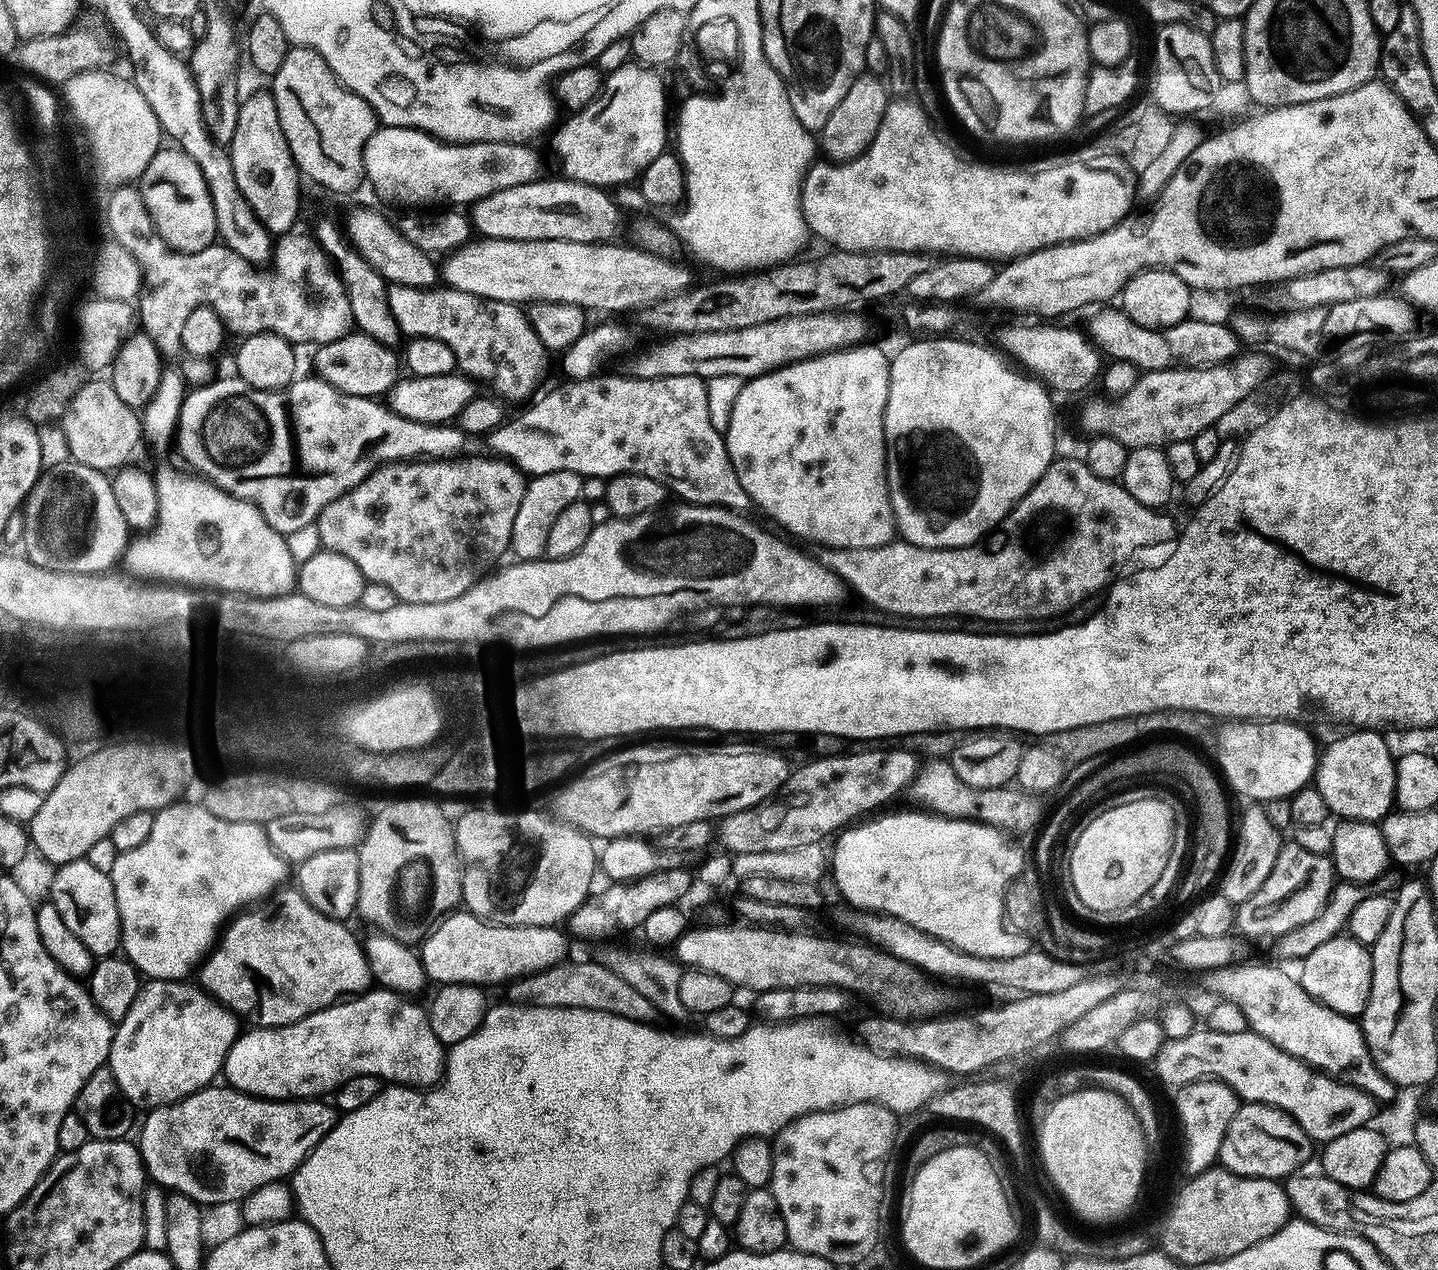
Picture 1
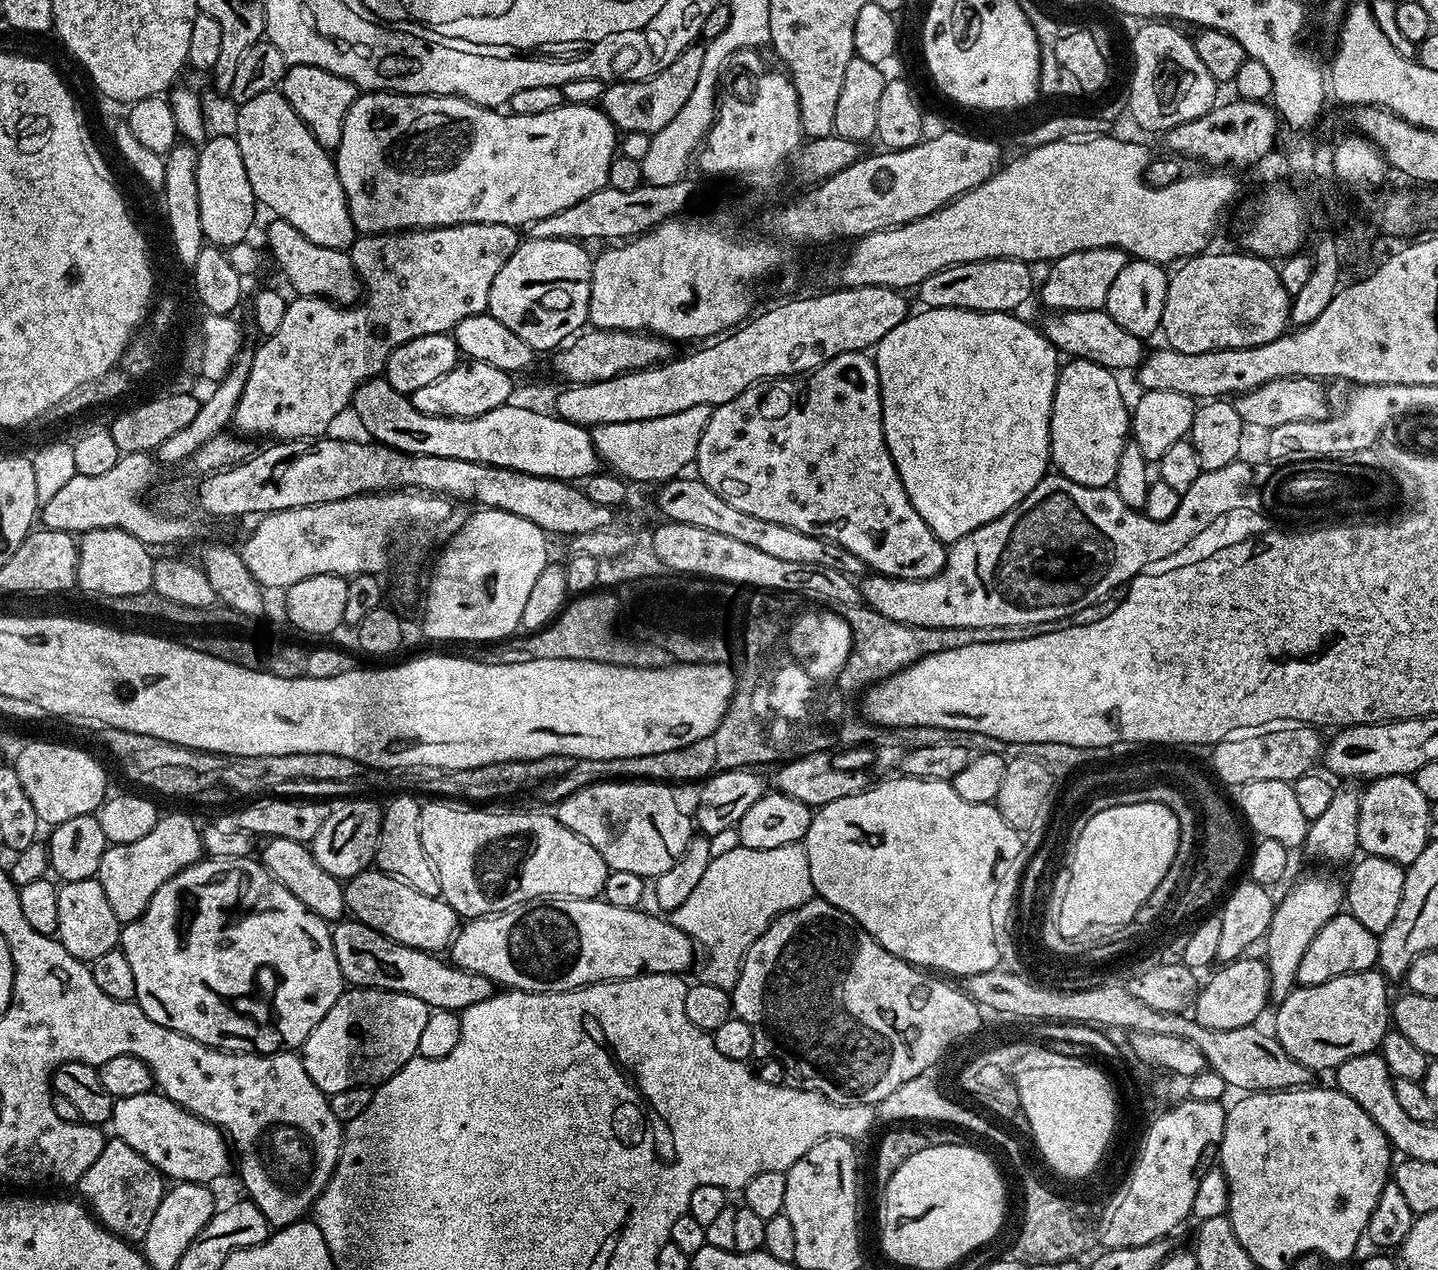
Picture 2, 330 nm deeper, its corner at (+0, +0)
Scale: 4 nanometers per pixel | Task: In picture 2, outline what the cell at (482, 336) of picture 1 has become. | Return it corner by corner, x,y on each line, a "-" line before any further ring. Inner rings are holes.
279,218
269,219
268,252
274,263
280,267
282,275
288,279
296,296
321,296
333,304
351,306
361,299
362,285
352,265
351,255
343,248
318,246
318,242
310,242
290,222

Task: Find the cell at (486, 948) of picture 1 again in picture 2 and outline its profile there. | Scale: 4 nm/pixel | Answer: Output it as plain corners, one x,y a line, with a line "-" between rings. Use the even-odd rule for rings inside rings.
365,870
353,876
351,880
344,884
344,903
347,911
361,924
370,926
378,930
386,938
390,938
399,944
405,944
411,948
417,948
423,952
440,954
451,945
458,931
458,917
456,911
439,895
427,896
424,892
419,892
416,888
411,888
408,884
403,884
396,876
387,876
384,872
372,872

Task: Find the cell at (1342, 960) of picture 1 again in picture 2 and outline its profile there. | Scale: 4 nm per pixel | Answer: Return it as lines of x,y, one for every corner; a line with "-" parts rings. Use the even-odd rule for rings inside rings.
1355,972
1318,986
1296,987
1275,1009
1276,1041
1302,1066
1334,1070
1342,1062
1376,1052
1390,1031
1389,981
1383,972

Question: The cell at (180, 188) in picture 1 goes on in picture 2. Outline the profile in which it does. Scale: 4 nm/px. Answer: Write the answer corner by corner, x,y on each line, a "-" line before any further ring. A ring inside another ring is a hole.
211,137
203,141
197,154
198,207
202,234
209,245
222,249
233,248
238,242
248,240
248,231
256,220
258,201
250,190
250,178
246,178
246,166
242,166
242,150
238,150
236,137

